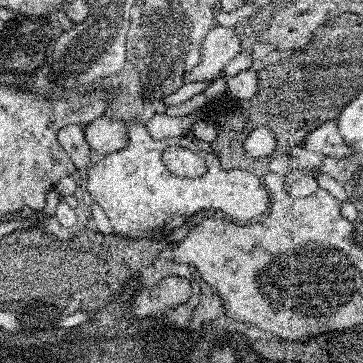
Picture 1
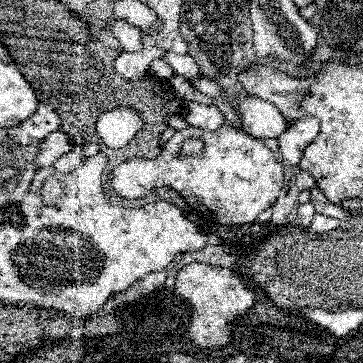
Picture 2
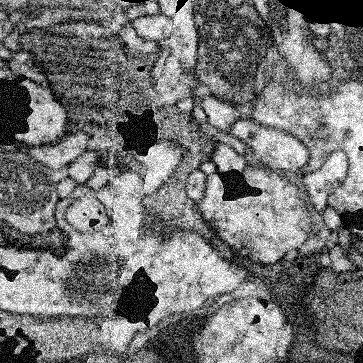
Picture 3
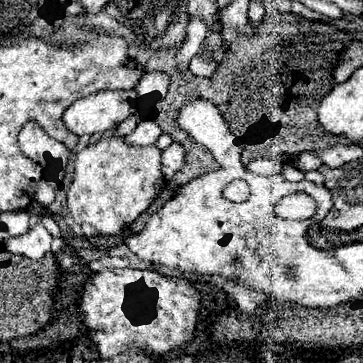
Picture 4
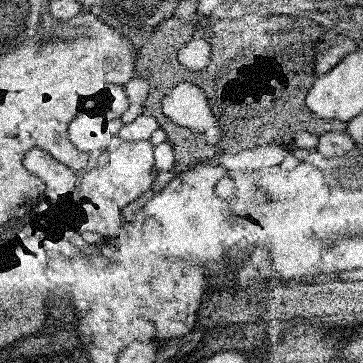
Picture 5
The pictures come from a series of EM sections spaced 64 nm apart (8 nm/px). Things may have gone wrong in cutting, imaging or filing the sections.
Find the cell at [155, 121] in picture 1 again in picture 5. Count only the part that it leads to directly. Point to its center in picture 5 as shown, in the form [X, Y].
[141, 129]

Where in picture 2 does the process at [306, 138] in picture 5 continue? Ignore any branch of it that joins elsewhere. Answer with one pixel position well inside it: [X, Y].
[55, 144]

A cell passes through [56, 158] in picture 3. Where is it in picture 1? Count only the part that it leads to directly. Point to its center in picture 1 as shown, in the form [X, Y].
[327, 141]

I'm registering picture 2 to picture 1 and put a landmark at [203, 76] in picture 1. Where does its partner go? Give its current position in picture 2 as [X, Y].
[172, 62]

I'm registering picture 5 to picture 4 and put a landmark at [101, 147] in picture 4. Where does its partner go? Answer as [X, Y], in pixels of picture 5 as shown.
[105, 164]

